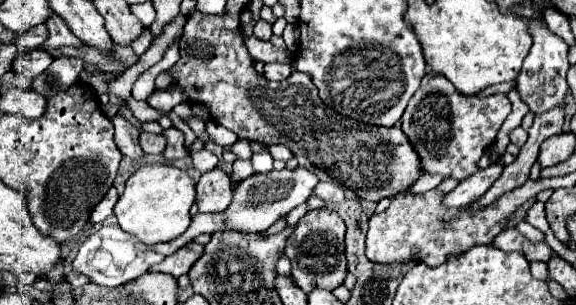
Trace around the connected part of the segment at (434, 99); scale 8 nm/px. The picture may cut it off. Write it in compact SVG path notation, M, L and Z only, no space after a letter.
M427 71L423 85L417 89L415 97L411 97L401 117L401 129L419 153L425 173L439 173L461 181L479 171L477 161L495 141L499 127L509 113L511 103L505 93L483 99L463 97L463 93L459 93L443 75Z

